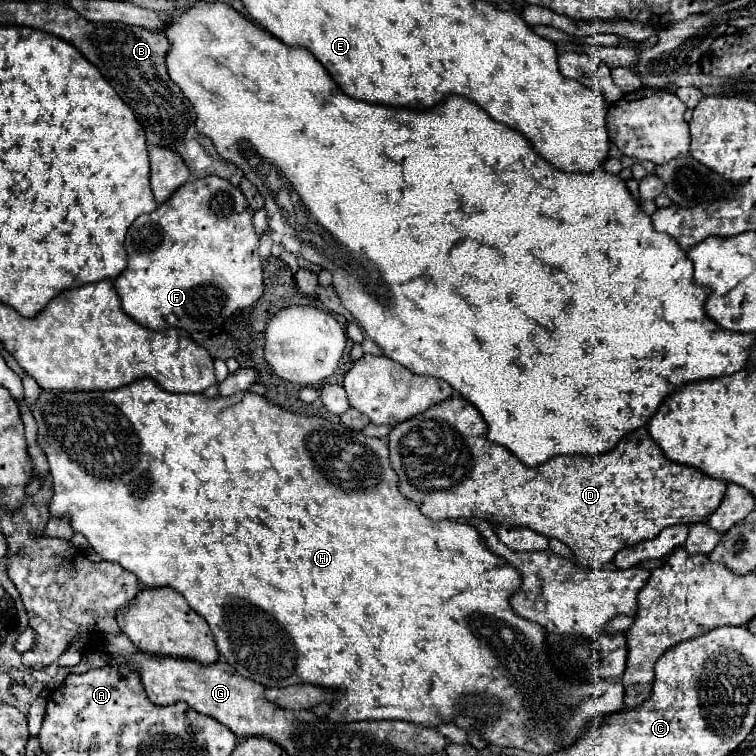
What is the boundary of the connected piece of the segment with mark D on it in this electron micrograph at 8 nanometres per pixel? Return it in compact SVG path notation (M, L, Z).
M452 395L428 407L420 415L398 423L388 435L388 447L390 463L400 479L400 493L418 503L420 511L428 519L462 521L478 517L490 523L528 527L548 539L554 537L566 543L574 551L579 564L594 569L614 561L618 551L654 539L664 527L704 521L716 511L726 491L724 481L712 479L690 465L666 459L660 447L650 439L646 427L626 433L614 449L602 455L564 455L552 457L538 467L528 467L506 447L486 439L486 421L480 411L460 395Z

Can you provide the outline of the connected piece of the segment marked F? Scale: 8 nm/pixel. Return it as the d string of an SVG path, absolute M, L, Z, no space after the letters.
M208 175L202 179L194 179L184 183L182 187L178 187L168 201L164 201L162 205L158 205L156 211L140 215L128 229L126 233L126 253L128 253L128 265L126 269L114 279L114 287L118 291L118 297L122 301L122 309L126 311L126 315L130 315L134 321L142 323L144 327L150 329L166 329L166 327L180 327L186 331L210 331L214 327L220 327L234 311L238 309L246 309L250 305L254 305L262 291L264 291L264 271L262 271L262 259L256 253L258 251L258 235L252 227L252 215L254 209L248 205L248 201L244 199L242 191L238 187L234 187L232 183L228 183L222 177L216 175Z

